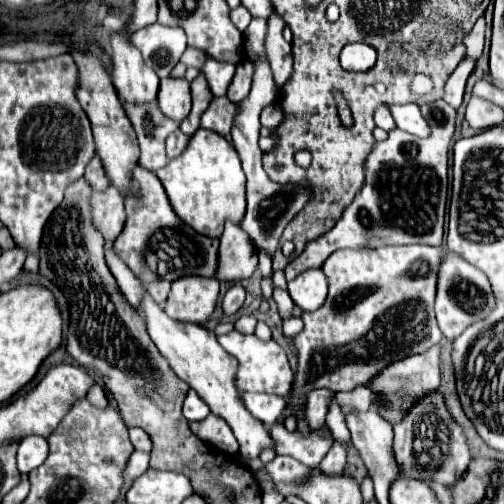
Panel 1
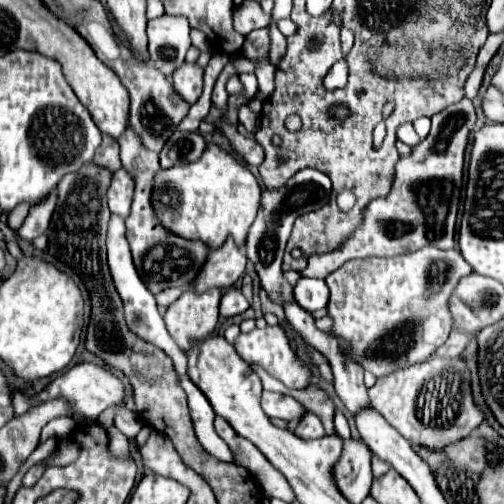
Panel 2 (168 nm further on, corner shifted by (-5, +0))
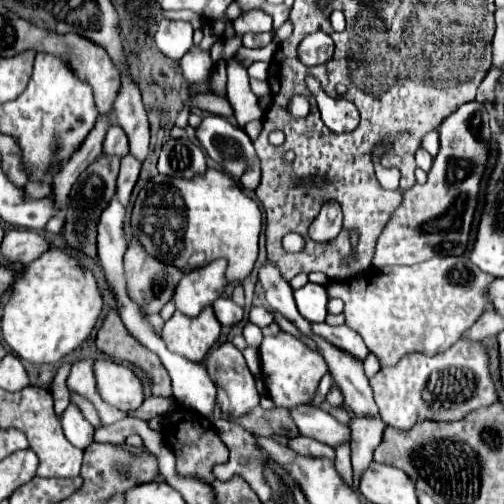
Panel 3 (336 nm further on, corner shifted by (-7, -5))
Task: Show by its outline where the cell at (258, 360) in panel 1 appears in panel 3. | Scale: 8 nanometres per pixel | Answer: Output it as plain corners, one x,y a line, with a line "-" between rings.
286,332
264,338
258,350
260,350
260,364
262,364
262,380
274,406
292,408
292,406
314,402
318,382
328,372
328,366
320,352
308,348
302,340

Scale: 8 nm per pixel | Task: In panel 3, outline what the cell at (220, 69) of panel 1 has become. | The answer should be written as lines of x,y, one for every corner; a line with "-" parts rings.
230,58
227,61
227,98
234,110
234,116
238,126
244,128
250,120
260,120
264,111
258,104
257,96
250,88
248,72
238,62
238,58

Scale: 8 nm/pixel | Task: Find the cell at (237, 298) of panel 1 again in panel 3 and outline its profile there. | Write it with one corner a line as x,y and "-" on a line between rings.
218,298
212,304
212,308
214,308
214,314
216,314
216,318
218,318
218,322
222,326
234,326
234,324
238,324
242,320
242,314
244,314
242,308
236,306
230,298

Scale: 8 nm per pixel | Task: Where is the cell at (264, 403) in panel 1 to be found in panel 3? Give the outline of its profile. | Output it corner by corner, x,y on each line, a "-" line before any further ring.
296,406
292,408
292,418
300,434
316,438
332,448
350,442
350,424
338,422
334,416
316,406

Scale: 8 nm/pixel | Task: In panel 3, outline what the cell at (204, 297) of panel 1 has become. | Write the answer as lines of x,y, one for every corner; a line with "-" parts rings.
212,306
204,308
196,318
174,312
174,316
164,324
160,336
174,354
192,362
202,362
220,336
220,322
216,320

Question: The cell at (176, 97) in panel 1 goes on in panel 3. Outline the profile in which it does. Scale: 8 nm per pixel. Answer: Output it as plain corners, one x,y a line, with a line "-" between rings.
192,46
192,50
188,50
188,54
182,56
180,66
182,66
182,74
188,82
204,82
204,78
210,76
214,62
210,58
210,52
200,50
198,46

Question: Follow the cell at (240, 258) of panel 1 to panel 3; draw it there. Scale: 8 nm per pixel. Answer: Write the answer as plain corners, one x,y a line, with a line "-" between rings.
214,260
204,268
186,272
172,296
176,310
190,318
198,316
224,292
226,286
224,272
226,272
226,260

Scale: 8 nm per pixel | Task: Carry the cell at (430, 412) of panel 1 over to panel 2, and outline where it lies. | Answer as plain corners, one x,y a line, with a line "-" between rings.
430,357
410,369
380,377
376,385
368,389
368,395
372,407
378,409
402,437
426,449
444,449
444,445
470,435
484,419
482,411
472,401
470,371
462,359

